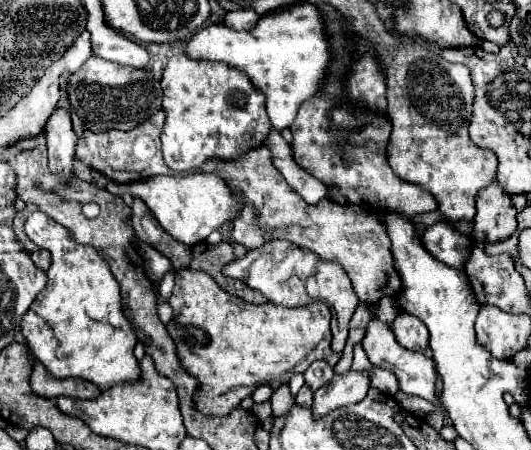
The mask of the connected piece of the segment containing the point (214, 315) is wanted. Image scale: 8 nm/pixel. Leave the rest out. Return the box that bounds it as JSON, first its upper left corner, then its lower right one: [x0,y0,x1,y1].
[169,268,339,414]

